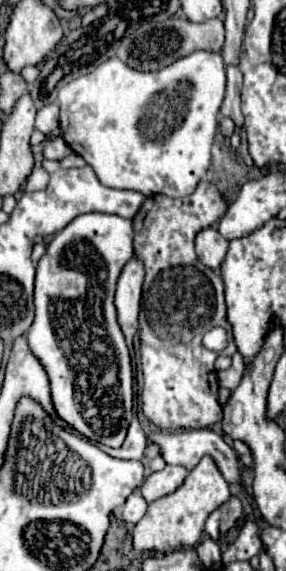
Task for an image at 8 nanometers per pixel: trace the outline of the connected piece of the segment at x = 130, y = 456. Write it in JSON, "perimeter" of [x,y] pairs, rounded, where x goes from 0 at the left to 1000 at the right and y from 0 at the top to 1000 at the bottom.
{"perimeter":[[[472,729],[458,737],[448,750],[448,764],[434,771],[434,778],[406,788],[378,785],[378,781],[350,781],[378,799],[392,802],[427,802],[427,806],[490,806],[503,799],[503,788],[517,781],[517,767],[483,739],[483,732]]]}

